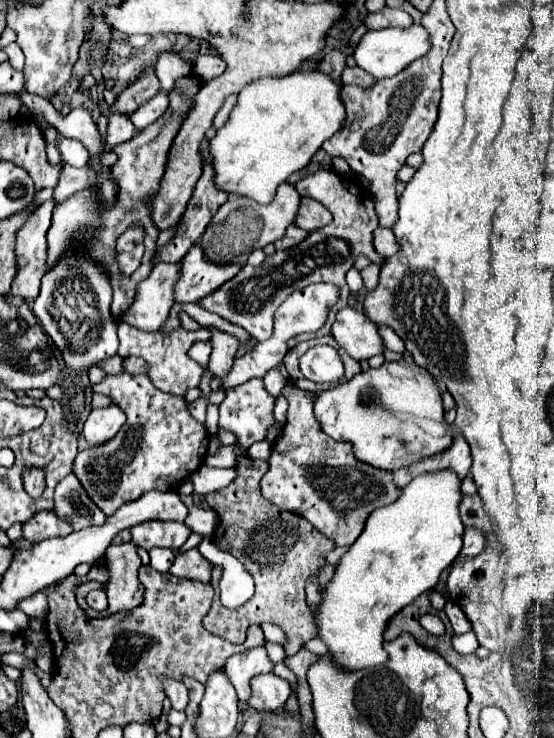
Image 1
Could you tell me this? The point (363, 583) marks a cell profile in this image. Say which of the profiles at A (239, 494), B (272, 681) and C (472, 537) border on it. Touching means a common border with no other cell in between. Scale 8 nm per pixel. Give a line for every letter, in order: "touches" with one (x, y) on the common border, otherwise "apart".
A: touches (314, 623)
B: apart
C: touches (462, 544)

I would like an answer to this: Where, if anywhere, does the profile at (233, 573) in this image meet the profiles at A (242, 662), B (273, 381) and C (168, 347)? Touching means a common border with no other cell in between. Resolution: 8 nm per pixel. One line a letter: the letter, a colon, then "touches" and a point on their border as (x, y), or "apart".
A: apart
B: apart
C: apart

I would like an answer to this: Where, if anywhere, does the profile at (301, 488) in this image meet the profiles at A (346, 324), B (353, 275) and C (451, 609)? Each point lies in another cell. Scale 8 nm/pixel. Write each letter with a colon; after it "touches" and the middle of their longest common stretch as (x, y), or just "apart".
A: apart
B: apart
C: apart

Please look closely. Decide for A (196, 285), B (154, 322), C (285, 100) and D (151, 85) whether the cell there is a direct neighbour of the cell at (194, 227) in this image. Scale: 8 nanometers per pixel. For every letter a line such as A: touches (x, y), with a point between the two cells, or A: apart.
A: touches (187, 251)
B: touches (167, 263)
C: touches (214, 184)
D: apart

